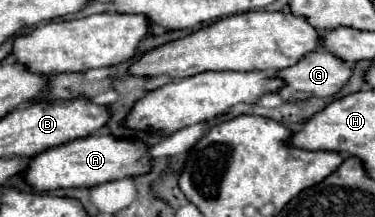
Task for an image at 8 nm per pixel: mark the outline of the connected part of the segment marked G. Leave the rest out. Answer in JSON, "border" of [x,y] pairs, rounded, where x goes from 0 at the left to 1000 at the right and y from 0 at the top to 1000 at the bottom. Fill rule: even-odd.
{"border":[[[829,235],[808,253],[781,309],[739,327],[755,401],[739,438],[755,456],[819,456],[819,447],[877,447],[893,438],[931,364],[936,309],[872,235]]]}

